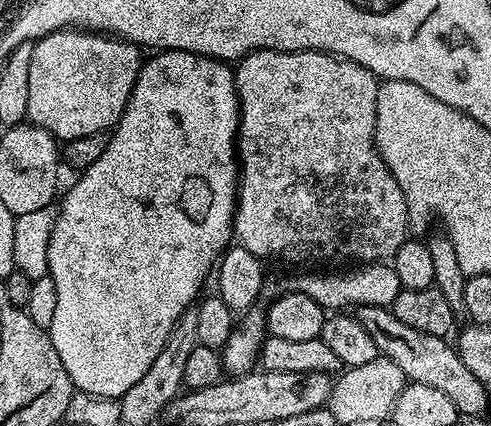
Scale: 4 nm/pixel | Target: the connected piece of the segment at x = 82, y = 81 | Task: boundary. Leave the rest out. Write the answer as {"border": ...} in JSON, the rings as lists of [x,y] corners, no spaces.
{"border":[[[62,28],[59,32],[53,32],[47,36],[43,36],[41,40],[34,44],[32,62],[28,66],[28,114],[26,115],[26,120],[37,126],[37,128],[42,128],[44,131],[50,133],[51,136],[62,142],[75,140],[76,138],[84,138],[85,136],[96,134],[97,132],[106,132],[107,130],[113,129],[126,108],[130,91],[136,86],[138,72],[141,70],[144,63],[144,56],[141,56],[141,54],[143,55],[139,45],[132,44],[129,40],[115,38],[110,34],[99,34],[89,30]]]}

